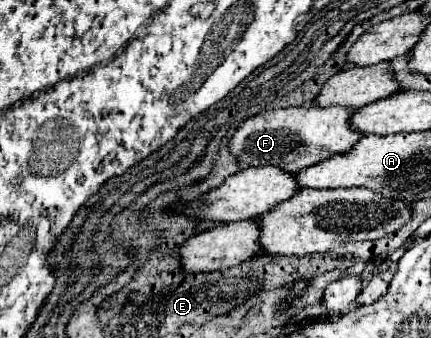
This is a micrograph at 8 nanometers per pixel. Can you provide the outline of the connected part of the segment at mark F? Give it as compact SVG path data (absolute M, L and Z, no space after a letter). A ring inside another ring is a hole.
M299 106L299 108L281 108L261 112L253 118L247 118L231 140L231 152L239 158L239 166L277 166L291 174L301 172L303 168L327 160L327 156L347 154L363 138L361 132L351 128L353 110L345 106Z

